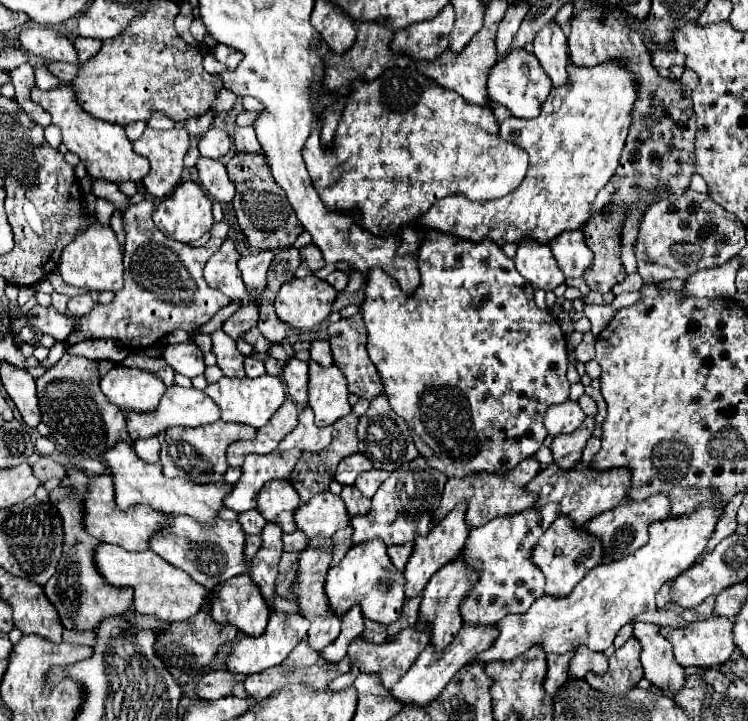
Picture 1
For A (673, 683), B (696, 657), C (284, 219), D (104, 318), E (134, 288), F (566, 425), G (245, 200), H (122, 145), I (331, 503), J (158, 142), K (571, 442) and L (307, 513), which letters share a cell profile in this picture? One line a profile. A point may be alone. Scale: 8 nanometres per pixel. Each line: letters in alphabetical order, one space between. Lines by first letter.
A
B
C G
D E
F
H
I L
J
K

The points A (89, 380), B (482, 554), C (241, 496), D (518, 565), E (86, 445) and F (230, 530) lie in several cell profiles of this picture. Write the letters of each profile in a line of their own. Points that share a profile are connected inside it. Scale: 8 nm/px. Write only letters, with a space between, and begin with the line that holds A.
A E
B D
C
F

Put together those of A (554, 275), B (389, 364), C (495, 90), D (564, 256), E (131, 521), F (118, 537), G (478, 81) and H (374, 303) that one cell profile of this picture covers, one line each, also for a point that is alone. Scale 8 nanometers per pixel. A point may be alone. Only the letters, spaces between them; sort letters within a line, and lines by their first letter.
A
B H
C
D
E F
G

